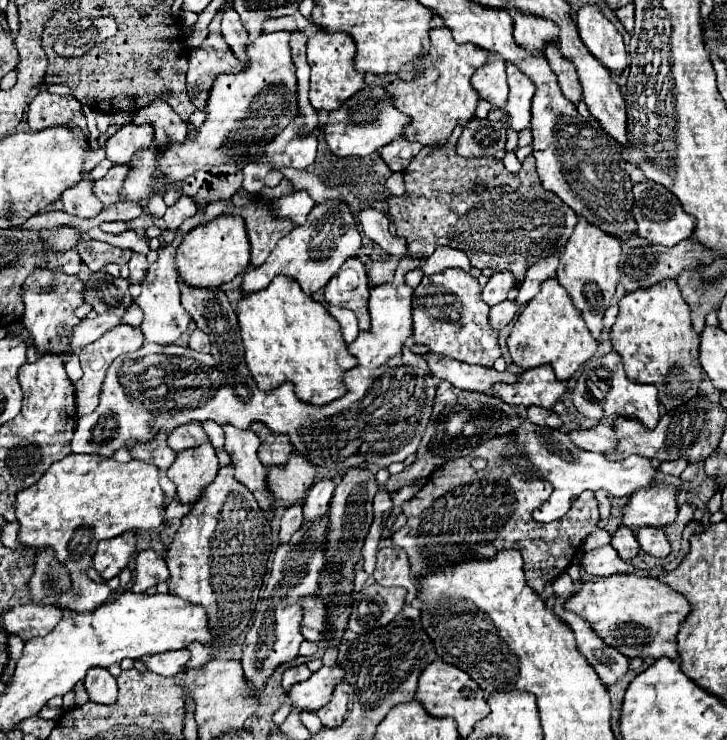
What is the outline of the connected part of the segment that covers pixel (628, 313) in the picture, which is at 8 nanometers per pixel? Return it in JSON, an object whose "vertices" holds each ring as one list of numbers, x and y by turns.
{"vertices":[[669,278,635,292,627,292,619,300,617,322,611,332,613,350,621,354,625,374,633,382,647,382,657,386,659,402,667,402,667,386,675,370,691,370,699,360,699,336,691,326,691,308,683,300,677,280]]}

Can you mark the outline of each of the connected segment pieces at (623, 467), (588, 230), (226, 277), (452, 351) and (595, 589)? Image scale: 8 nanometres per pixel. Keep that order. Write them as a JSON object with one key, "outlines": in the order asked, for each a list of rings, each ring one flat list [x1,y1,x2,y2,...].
{"outlines":[[[521,418,521,426,509,434,503,454,499,456,499,466,513,466,519,460,523,460,521,468,525,470,527,476,543,478,553,486,553,494,549,496,549,500,533,512,533,518,541,522,551,522,561,518,569,510,571,498,579,496,583,490,593,490,593,492,605,490,613,496,627,496,639,488,649,486,655,474,653,462,649,458,631,456,625,460,609,460,605,454,577,448,567,432,549,426,535,426,527,418]],[[579,218,571,238,567,240,561,264,557,268,557,280,567,288,573,298,573,304,583,312,587,328,599,340,603,334,603,312,609,308,609,300,615,294,619,282,619,260,621,260,621,242,619,238,603,232,599,226,589,224,585,218]],[[221,214,207,224,195,226,183,236,183,242,177,248,177,270,183,282,199,288,215,288,225,282,231,282,237,274,245,272,249,266,251,242,247,236,245,220,241,216]],[[447,268,435,276,423,276,413,294,413,340,429,346,429,352,467,364,493,366,501,356,498,333,487,324,489,306,481,298,481,286,459,268]],[[613,574,613,576,593,576,591,580,581,584,581,590,575,592,567,602,565,602,565,610,575,612,577,616,581,616,583,620,587,620,593,628,593,632,611,648,619,650,621,654,625,654,627,658,677,658,677,630,679,624,685,620,685,616,689,614,689,602,675,592,671,586,659,582,657,578,651,576,635,576,635,574]]]}

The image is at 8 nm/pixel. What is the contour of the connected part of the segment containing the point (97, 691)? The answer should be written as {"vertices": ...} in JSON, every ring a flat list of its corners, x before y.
{"vertices":[[91,668,85,676,85,688,91,702,113,704,117,700,117,682,107,668]]}

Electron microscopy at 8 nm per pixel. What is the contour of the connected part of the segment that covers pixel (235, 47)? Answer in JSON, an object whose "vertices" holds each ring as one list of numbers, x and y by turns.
{"vertices":[[229,2,223,4,221,14,223,14,221,30,223,30,225,42,231,46,233,54,235,54,239,60,247,62,247,56,243,54,243,46,247,46,249,40,247,40,247,30,243,30,243,26,241,26,239,14,233,10,233,4,229,4]]}

